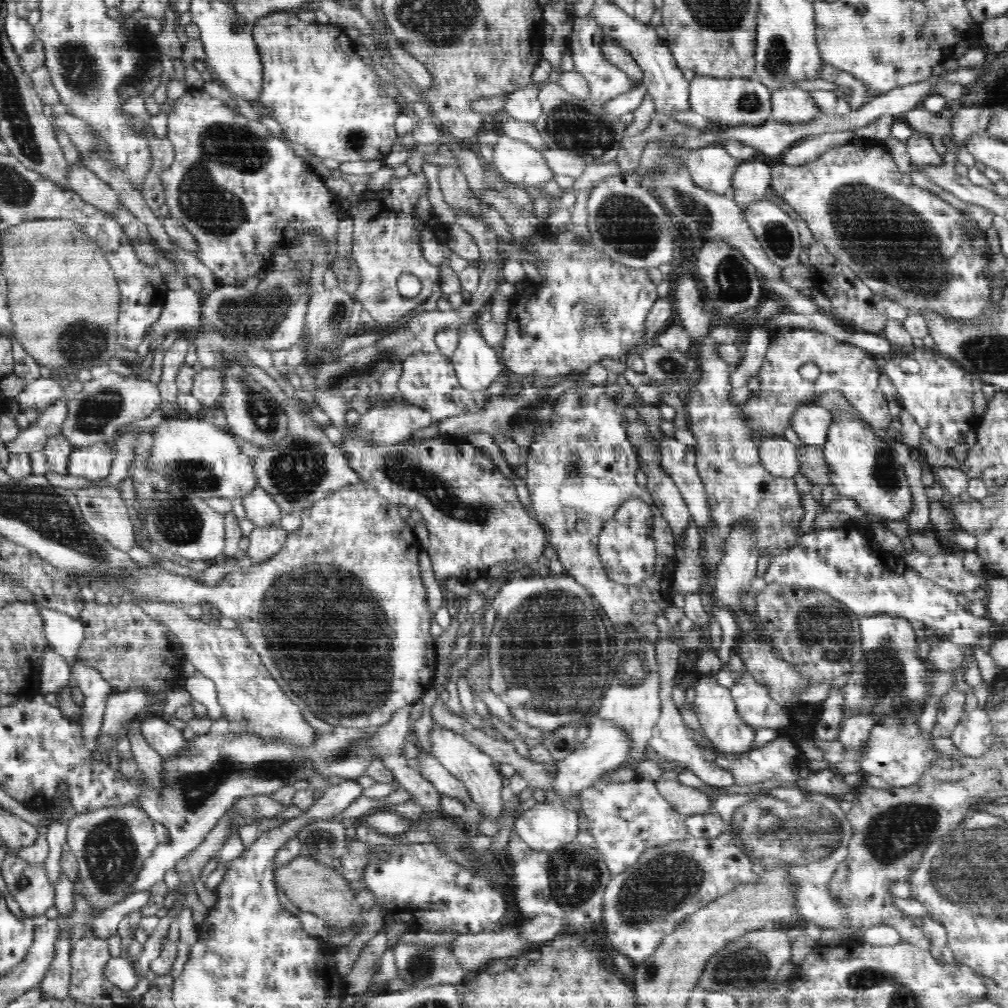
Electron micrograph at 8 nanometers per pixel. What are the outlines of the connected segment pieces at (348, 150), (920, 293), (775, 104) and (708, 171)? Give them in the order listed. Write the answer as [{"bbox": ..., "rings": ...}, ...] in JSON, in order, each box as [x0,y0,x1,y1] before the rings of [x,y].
[{"bbox":[252,10,402,165],"rings":[[[282,10],[258,18],[254,22],[252,36],[264,71],[257,103],[264,106],[271,118],[280,124],[288,141],[302,144],[314,156],[320,156],[332,165],[360,160],[384,161],[388,157],[398,137],[394,120],[402,109],[379,87],[380,78],[356,53],[349,34],[331,23],[307,24],[298,19],[292,10]]]},{"bbox":[766,137,1003,322],"rings":[[[856,137],[848,144],[844,146],[838,146],[838,148],[830,148],[828,152],[824,152],[822,156],[818,156],[816,160],[806,162],[806,164],[800,166],[788,166],[784,163],[776,162],[776,165],[771,168],[771,183],[769,192],[766,198],[774,201],[777,198],[781,198],[788,206],[792,206],[798,213],[801,220],[803,220],[807,227],[812,231],[815,242],[824,244],[830,254],[836,257],[842,265],[850,268],[854,275],[870,288],[874,294],[880,295],[882,298],[890,299],[892,301],[900,302],[901,306],[908,308],[910,312],[920,313],[932,312],[938,314],[943,318],[954,318],[959,322],[966,322],[966,320],[974,320],[974,318],[980,318],[984,314],[992,314],[992,306],[997,304],[992,301],[991,294],[993,288],[1003,287],[1003,272],[999,272],[996,277],[988,279],[986,277],[986,268],[991,257],[984,258],[976,254],[966,253],[966,248],[962,248],[962,232],[960,232],[960,216],[959,213],[963,213],[950,205],[947,201],[940,199],[936,194],[933,194],[929,190],[922,189],[917,185],[914,185],[911,181],[912,175],[906,175],[900,173],[898,166],[894,163],[894,159],[888,152],[882,140],[870,140],[866,137]]]},{"bbox":[770,87,821,124],"rings":[[[799,87],[771,91],[770,120],[790,124],[805,123],[821,114],[810,93]]]},{"bbox":[686,144,740,195],"rings":[[[714,144],[690,152],[686,165],[694,184],[724,195],[731,193],[733,174],[740,162],[724,146]]]}]

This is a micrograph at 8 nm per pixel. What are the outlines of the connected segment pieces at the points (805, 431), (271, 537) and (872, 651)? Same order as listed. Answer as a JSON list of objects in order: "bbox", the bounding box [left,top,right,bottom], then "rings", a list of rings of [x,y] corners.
[{"bbox":[791,403,833,445],"rings":[[[814,403],[802,406],[793,417],[791,425],[803,444],[825,445],[828,429],[833,424],[831,412]]]},{"bbox":[247,525,288,564],"rings":[[[268,525],[256,527],[249,535],[249,548],[247,556],[252,564],[266,562],[273,555],[278,555],[282,545],[286,542],[288,531],[280,525]]]},{"bbox":[842,613,934,720],"rings":[[[880,613],[870,616],[859,617],[859,629],[861,632],[862,661],[852,666],[848,672],[848,682],[842,686],[843,698],[846,702],[846,715],[854,713],[866,713],[877,720],[882,717],[906,712],[917,712],[924,708],[925,700],[930,695],[930,684],[934,673],[926,659],[918,658],[916,654],[916,637],[912,629],[911,621],[896,615]]]}]

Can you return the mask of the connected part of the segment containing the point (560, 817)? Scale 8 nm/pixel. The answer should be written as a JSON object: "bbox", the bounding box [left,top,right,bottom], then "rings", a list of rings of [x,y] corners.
{"bbox":[515,798,578,852],"rings":[[[551,798],[543,804],[536,804],[515,820],[516,834],[526,842],[528,848],[538,852],[559,851],[562,846],[576,841],[578,825],[576,813],[568,810],[564,805],[564,801],[556,798]]]}

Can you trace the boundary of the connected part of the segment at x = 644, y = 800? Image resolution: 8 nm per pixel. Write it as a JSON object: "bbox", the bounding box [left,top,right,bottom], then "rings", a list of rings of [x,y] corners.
{"bbox":[578,778,690,874],"rings":[[[635,778],[631,782],[606,782],[601,780],[590,789],[584,790],[578,796],[581,811],[586,815],[589,832],[595,838],[597,850],[607,864],[611,874],[620,874],[632,866],[640,855],[647,849],[660,846],[675,840],[684,840],[690,837],[686,831],[686,816],[679,814],[673,806],[664,799],[652,782]]]}

